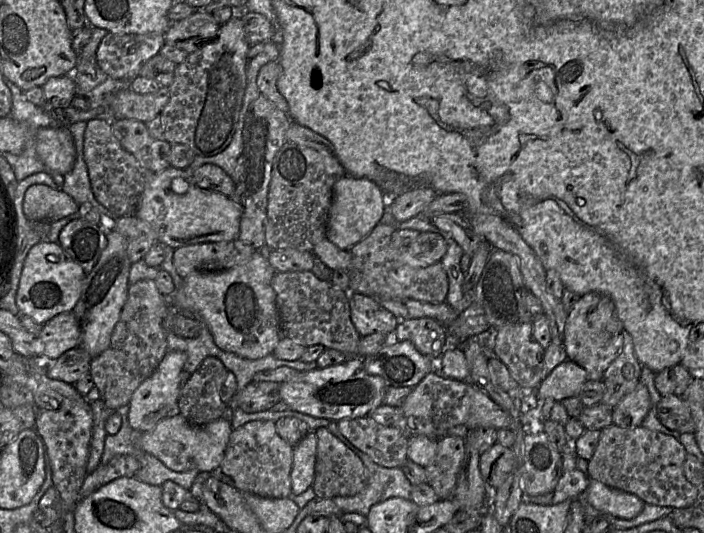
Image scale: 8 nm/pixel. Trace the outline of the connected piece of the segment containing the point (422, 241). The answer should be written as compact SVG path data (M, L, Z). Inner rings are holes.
M420 232L418 237L406 246L403 260L412 267L425 268L440 262L446 251L447 243L440 234Z

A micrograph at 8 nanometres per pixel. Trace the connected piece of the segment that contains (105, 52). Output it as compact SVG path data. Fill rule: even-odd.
M108 32L101 40L96 60L110 78L132 81L139 76L143 64L164 46L164 34L116 34Z

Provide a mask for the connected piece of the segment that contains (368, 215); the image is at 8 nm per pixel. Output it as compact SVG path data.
M341 177L333 186L333 197L328 214L327 239L342 250L349 250L379 224L384 212L384 191L367 178Z

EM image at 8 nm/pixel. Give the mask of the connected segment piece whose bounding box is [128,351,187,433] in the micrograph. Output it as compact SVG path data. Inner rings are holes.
M167 351L153 374L134 391L129 402L128 421L132 429L141 433L152 430L159 421L180 414L178 398L181 391L180 374L186 362L186 354Z

